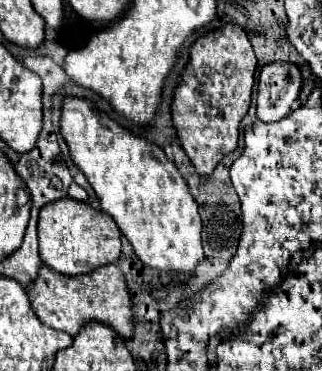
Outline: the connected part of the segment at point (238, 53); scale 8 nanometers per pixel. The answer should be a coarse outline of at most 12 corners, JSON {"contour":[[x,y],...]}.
{"contour":[[226,24],[190,48],[174,92],[200,176],[238,148],[256,56]]}

